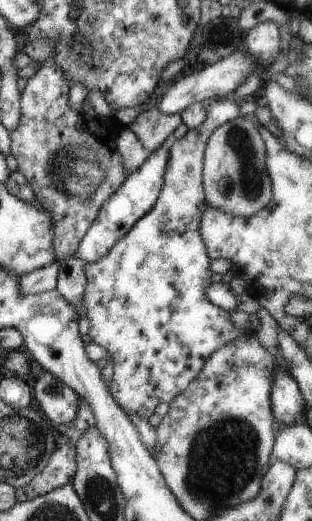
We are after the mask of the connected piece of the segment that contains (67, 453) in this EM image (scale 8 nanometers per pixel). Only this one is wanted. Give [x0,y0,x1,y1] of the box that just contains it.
[16,398,96,502]

